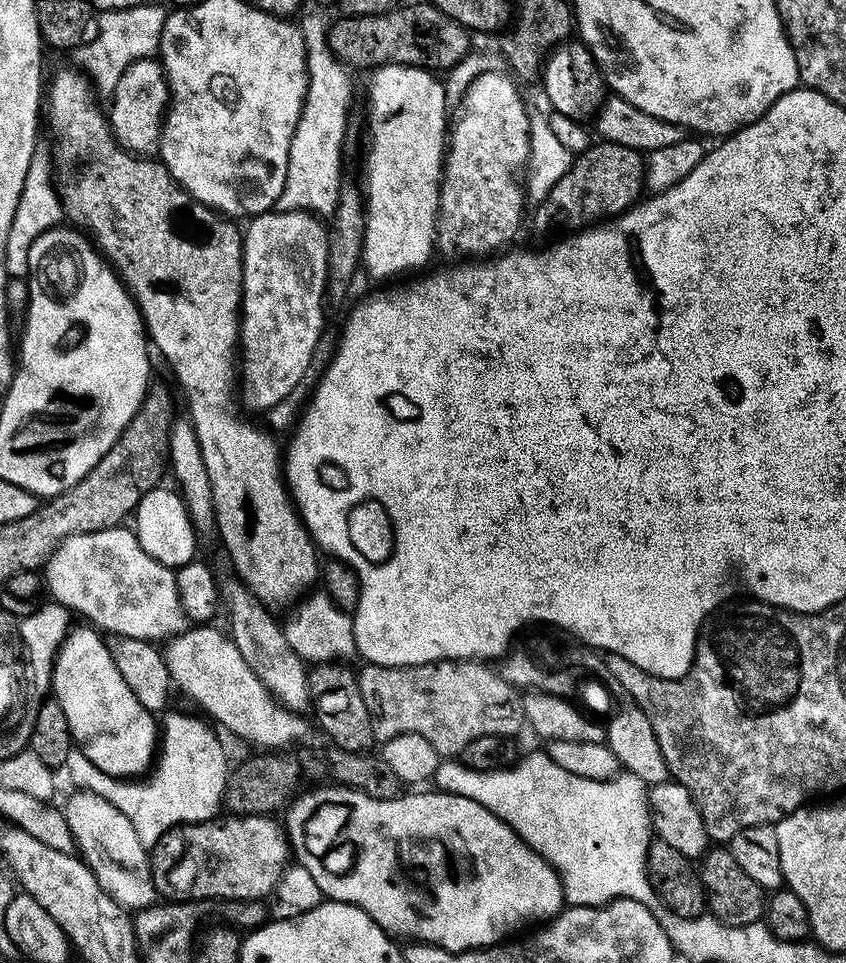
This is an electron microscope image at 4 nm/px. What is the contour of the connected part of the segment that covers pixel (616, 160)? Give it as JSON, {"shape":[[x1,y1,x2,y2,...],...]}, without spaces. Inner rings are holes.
{"shape":[[600,140,599,142,592,142,589,143,588,149,584,152,579,153,573,159,572,164,566,170,564,174,562,174,562,178,558,180,558,182,554,183,553,188,550,190,548,194,546,194,546,198,537,203,535,205,536,213,532,216,532,228,536,232,560,232,563,233,567,230,569,233,575,234,589,226,595,225,597,222,603,222,613,216,620,215,621,212,628,211,629,208,632,207,633,204,637,203,641,199,642,193,640,193,645,189,645,182,644,182,644,161,645,157,641,155,641,153,635,152,634,150,630,150,630,146,618,146,614,142,606,142,605,140]]}

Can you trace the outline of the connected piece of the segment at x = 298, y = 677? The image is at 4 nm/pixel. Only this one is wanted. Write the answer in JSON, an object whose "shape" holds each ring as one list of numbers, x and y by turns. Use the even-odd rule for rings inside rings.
{"shape":[[228,574,222,580,222,604,228,607,227,631,238,646,238,654,246,658,246,666,264,683,266,690,283,708,290,712,307,713,310,708,308,699,308,671,302,658,294,654,290,642,286,642,281,621,272,618,273,613,265,608,260,600,250,594,250,590,235,575]]}

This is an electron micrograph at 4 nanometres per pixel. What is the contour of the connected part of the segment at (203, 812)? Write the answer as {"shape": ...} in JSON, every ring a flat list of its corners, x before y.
{"shape":[[167,712,160,718,155,766,145,778,127,780,106,775,75,746,66,754,64,763,64,772,74,784,72,786,94,792,122,811,129,818,139,841,147,848,151,848,162,834,179,824,213,819,221,811,219,808,222,808,225,786,230,775,226,752,211,728,182,712]]}

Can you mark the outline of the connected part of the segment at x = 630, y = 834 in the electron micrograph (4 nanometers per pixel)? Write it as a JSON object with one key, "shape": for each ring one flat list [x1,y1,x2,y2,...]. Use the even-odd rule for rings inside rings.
{"shape":[[547,751,521,755,510,768,493,772,470,770,456,758,441,759,434,777,439,791,465,796,490,810,506,822,533,850,560,875,564,899,573,908,609,904,612,900,637,900,652,906,658,897,648,878,648,846,653,839,652,821,648,819,648,790,642,778,621,771,608,780,582,778,562,770,548,757]]}

